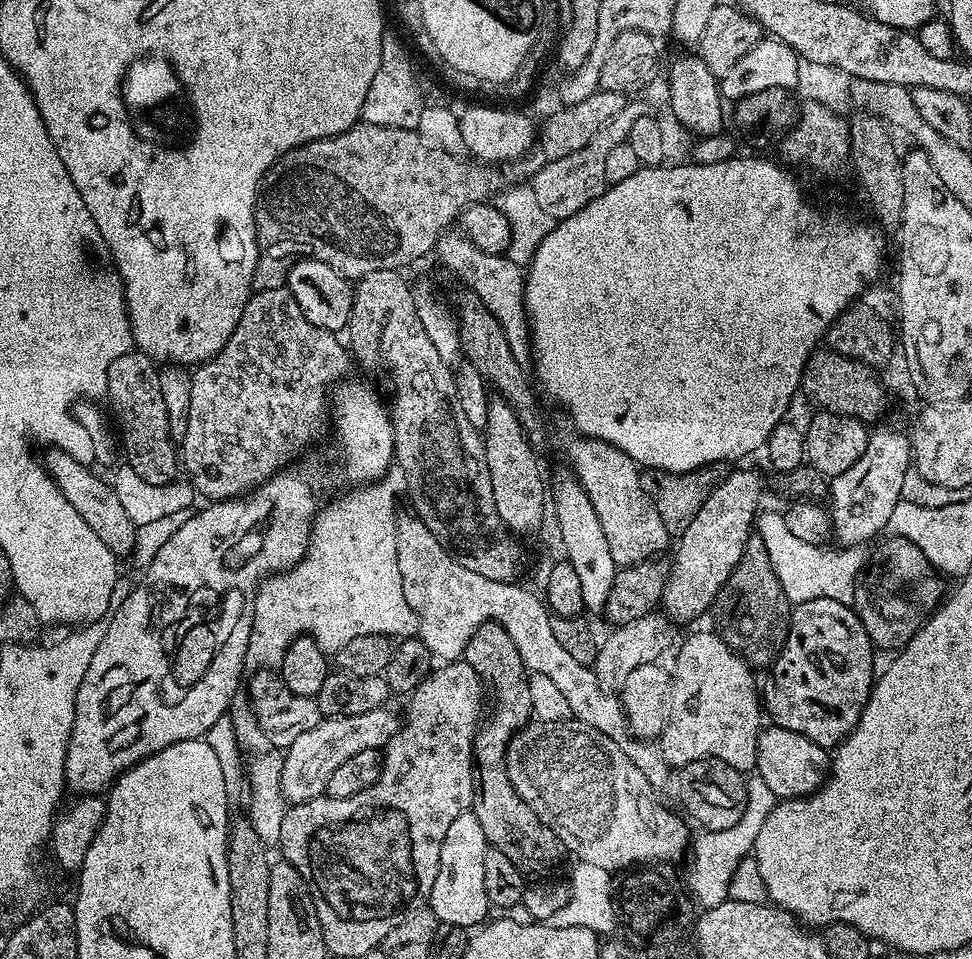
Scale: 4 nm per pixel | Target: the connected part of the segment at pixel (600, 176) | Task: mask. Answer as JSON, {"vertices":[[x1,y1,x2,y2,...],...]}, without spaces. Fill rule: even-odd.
{"vertices":[[625,103,623,110,609,124,602,126,602,130,598,130,598,134,594,134,594,138,590,138,582,150,566,154,566,158,558,158,558,162,543,164,530,178,530,185,542,209,559,222,570,218,570,214,578,214,582,206,594,202,594,198,598,198,608,184,605,165,610,150,627,141,630,126,634,126,634,122,645,114,646,108,642,105]]}

